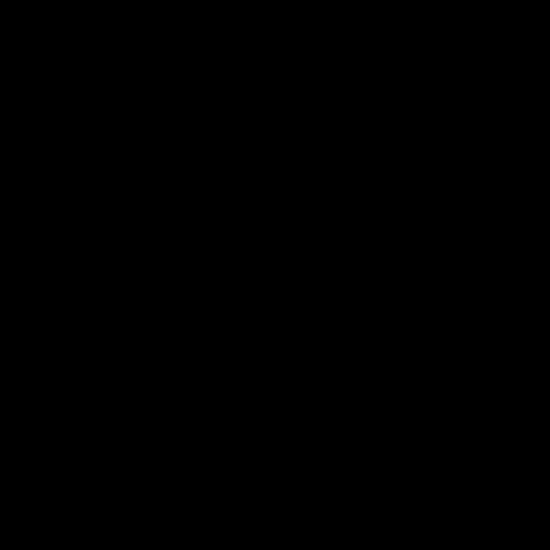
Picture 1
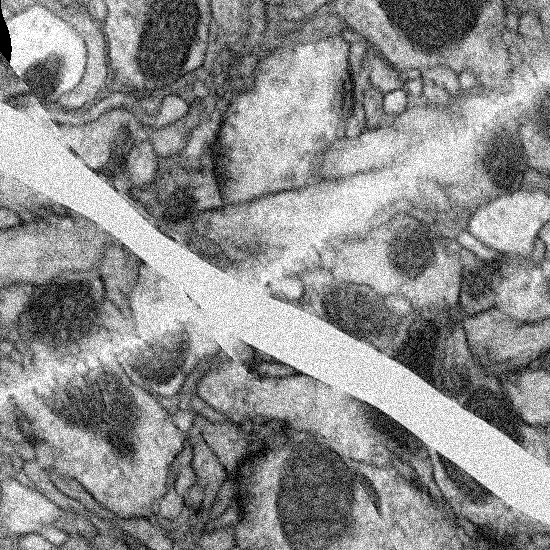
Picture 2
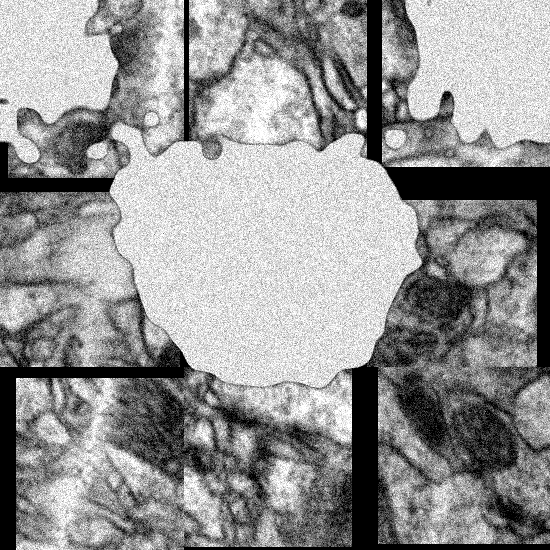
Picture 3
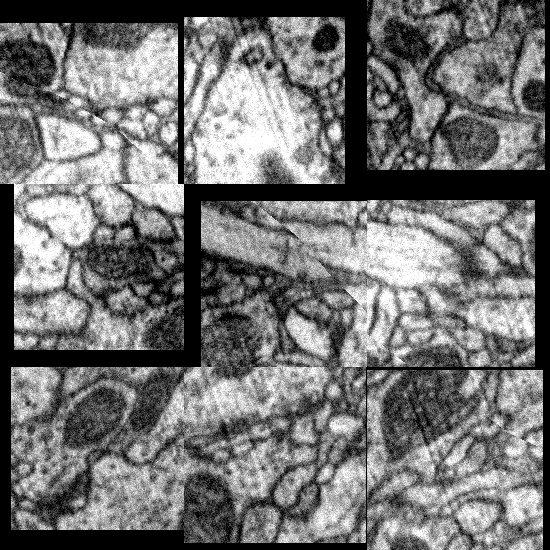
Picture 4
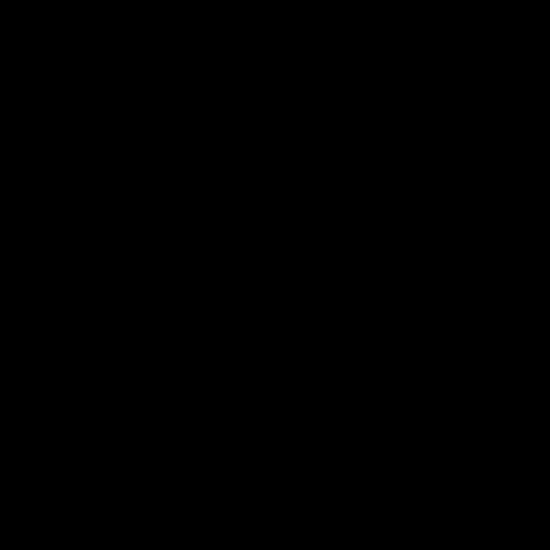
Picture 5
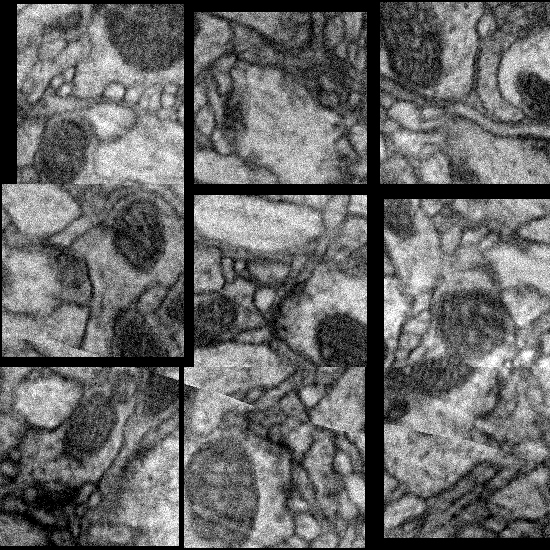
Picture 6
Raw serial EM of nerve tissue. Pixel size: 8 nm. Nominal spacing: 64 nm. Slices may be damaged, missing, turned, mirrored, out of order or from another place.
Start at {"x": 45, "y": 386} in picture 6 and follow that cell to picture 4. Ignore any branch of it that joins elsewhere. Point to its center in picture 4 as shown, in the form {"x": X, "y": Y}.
{"x": 25, "y": 388}

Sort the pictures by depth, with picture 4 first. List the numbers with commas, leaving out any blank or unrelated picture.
4, 3, 2, 6

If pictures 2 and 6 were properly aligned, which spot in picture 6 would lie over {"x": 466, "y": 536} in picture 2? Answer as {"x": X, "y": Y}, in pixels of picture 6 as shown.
{"x": 88, "y": 501}

